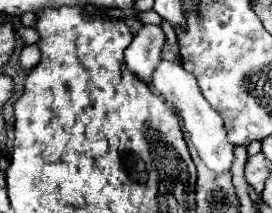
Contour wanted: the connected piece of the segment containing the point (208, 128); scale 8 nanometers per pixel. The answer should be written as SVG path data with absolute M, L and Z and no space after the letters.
M164 60L164 62L160 62L160 68L156 68L156 72L154 72L154 76L150 80L150 88L156 96L160 96L164 102L168 102L176 108L176 112L182 118L182 126L190 134L190 140L196 146L202 162L218 174L230 172L232 162L234 162L234 146L226 140L226 128L220 120L220 114L206 102L196 78L190 72L184 72L180 68L180 62Z

